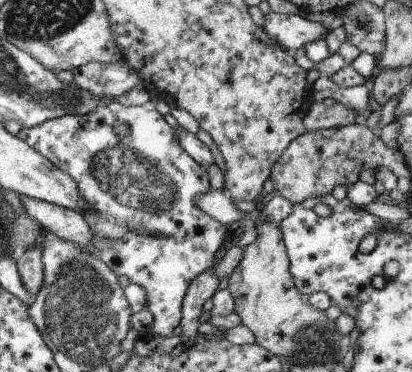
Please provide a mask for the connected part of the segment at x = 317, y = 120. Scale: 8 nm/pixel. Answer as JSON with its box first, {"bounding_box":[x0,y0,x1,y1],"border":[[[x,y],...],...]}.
{"bounding_box":[302,102,362,132],"border":[[[322,102],[313,103],[307,115],[302,118],[305,132],[317,132],[330,128],[339,128],[362,120],[359,114],[351,112],[338,102],[326,107]]]}

